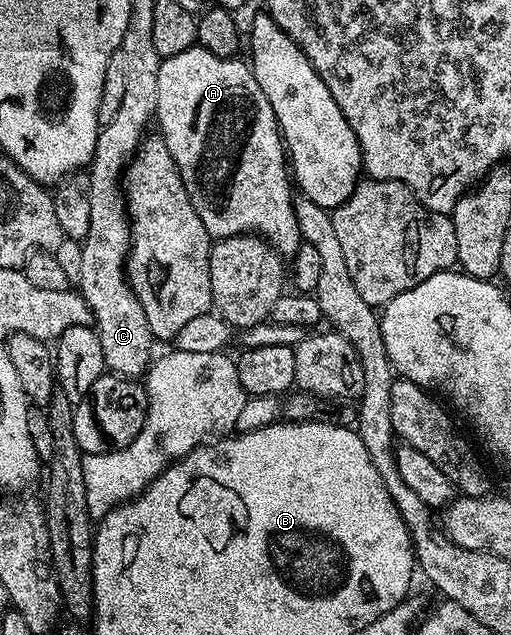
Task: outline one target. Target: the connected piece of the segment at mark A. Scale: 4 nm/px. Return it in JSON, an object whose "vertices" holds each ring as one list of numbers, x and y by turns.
{"vertices":[[198,44,185,52,177,52,177,56,162,59,157,76,157,126,163,129,161,137,185,184,185,192,212,239,235,238,239,234,262,236,272,250,283,256,294,256,299,251,301,235,283,135,250,65,239,61,238,57,213,56,213,52]]}

